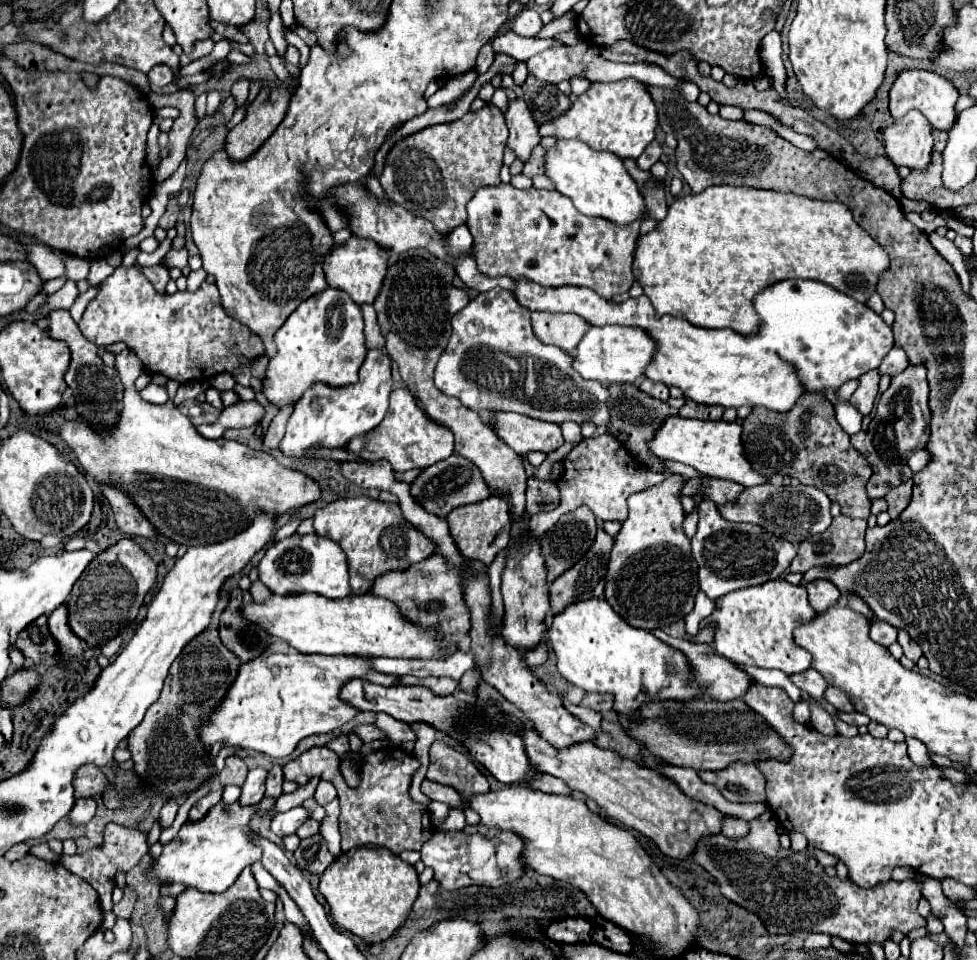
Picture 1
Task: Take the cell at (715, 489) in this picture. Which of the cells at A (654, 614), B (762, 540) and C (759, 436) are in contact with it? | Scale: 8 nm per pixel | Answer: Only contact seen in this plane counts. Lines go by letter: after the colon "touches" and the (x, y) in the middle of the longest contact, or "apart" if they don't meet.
A: touches (681, 487)
B: touches (710, 500)
C: apart

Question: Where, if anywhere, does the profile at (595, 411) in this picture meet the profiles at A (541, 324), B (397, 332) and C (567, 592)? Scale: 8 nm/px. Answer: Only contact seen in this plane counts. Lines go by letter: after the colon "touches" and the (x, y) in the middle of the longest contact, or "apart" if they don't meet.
A: touches (543, 341)
B: touches (437, 363)
C: apart

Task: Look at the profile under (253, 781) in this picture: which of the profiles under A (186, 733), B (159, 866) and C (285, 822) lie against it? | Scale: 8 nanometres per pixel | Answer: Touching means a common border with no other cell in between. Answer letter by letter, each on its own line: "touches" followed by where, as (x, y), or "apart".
A: apart
B: touches (250, 805)
C: apart

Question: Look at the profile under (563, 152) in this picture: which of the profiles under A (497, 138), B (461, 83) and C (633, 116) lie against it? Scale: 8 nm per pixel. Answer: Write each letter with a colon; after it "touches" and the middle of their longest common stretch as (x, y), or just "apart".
A: apart
B: apart
C: touches (591, 147)

